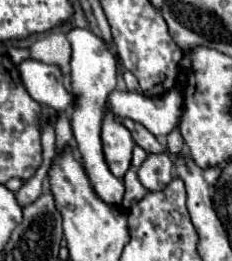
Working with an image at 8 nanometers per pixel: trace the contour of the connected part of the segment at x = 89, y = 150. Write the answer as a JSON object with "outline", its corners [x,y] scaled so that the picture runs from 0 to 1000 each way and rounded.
{"outline":[[[319,107],[293,123],[293,153],[310,169],[310,238],[302,238],[302,253],[310,253],[310,276],[302,276],[310,352],[336,368],[319,429],[310,429],[310,506],[319,506],[319,529],[336,544],[345,582],[353,582],[362,636],[371,636],[371,659],[388,674],[405,736],[422,736],[422,751],[448,774],[491,782],[491,789],[526,789],[534,705],[526,705],[526,690],[509,690],[474,659],[457,605],[448,605],[448,582],[440,582],[440,529],[431,529],[440,452],[448,452],[440,398],[457,391],[457,368],[483,345],[500,345],[509,230],[500,230],[500,207],[466,184],[466,169],[440,146],[422,146],[397,115]]]}

